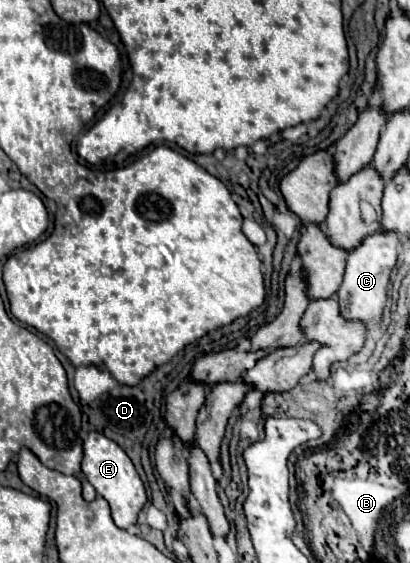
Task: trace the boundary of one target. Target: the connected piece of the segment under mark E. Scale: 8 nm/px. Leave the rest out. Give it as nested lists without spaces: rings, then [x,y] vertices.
[[[99,432],[89,434],[89,438],[83,444],[83,450],[85,450],[85,454],[83,454],[83,474],[93,484],[97,494],[101,494],[109,502],[115,524],[119,528],[127,530],[129,526],[133,526],[137,522],[141,508],[147,502],[143,482],[141,482],[131,458],[123,452],[123,448],[119,448],[113,440],[105,438]]]

